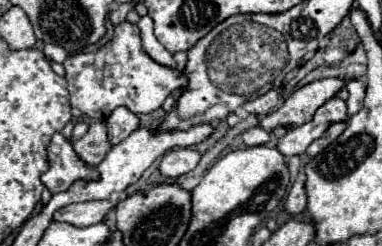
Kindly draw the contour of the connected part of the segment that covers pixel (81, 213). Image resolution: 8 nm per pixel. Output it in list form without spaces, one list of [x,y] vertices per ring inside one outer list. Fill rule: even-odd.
[[[84,201],[84,203],[74,203],[60,207],[56,211],[54,221],[64,221],[76,227],[88,227],[106,221],[108,213],[114,209],[112,201]]]

